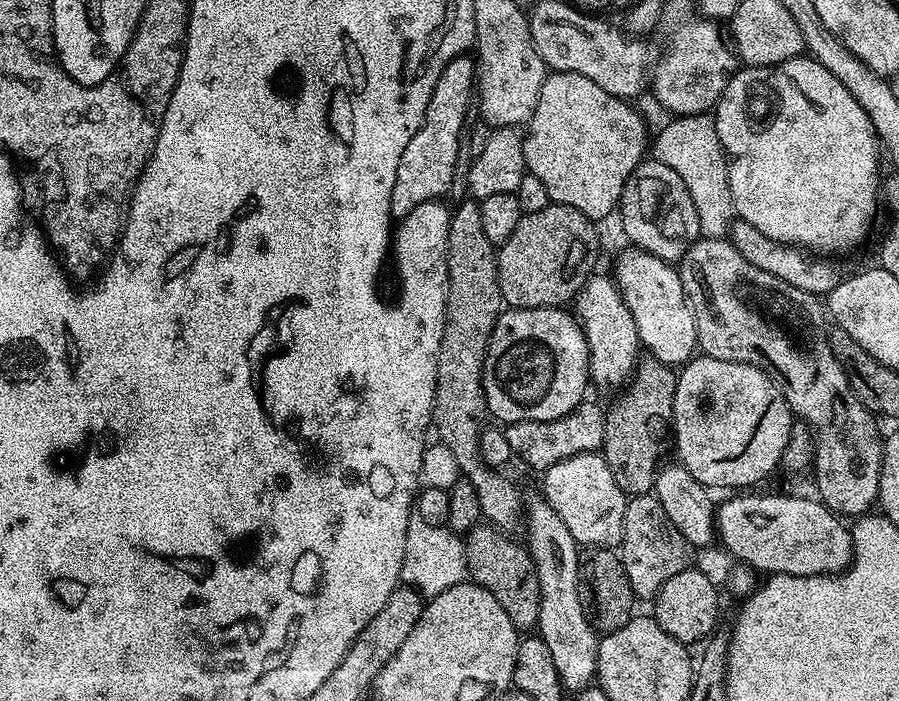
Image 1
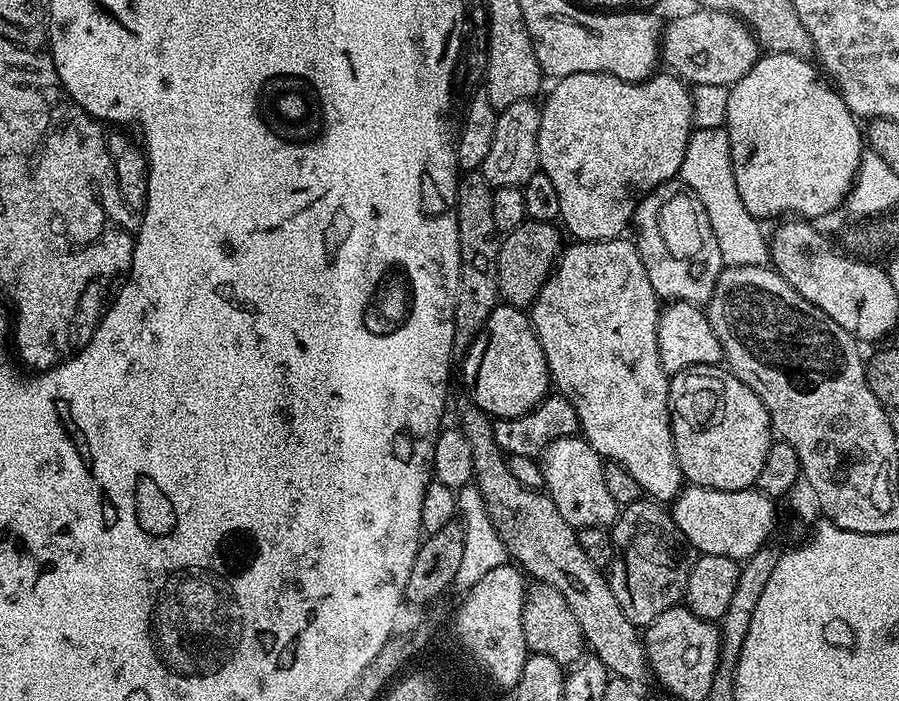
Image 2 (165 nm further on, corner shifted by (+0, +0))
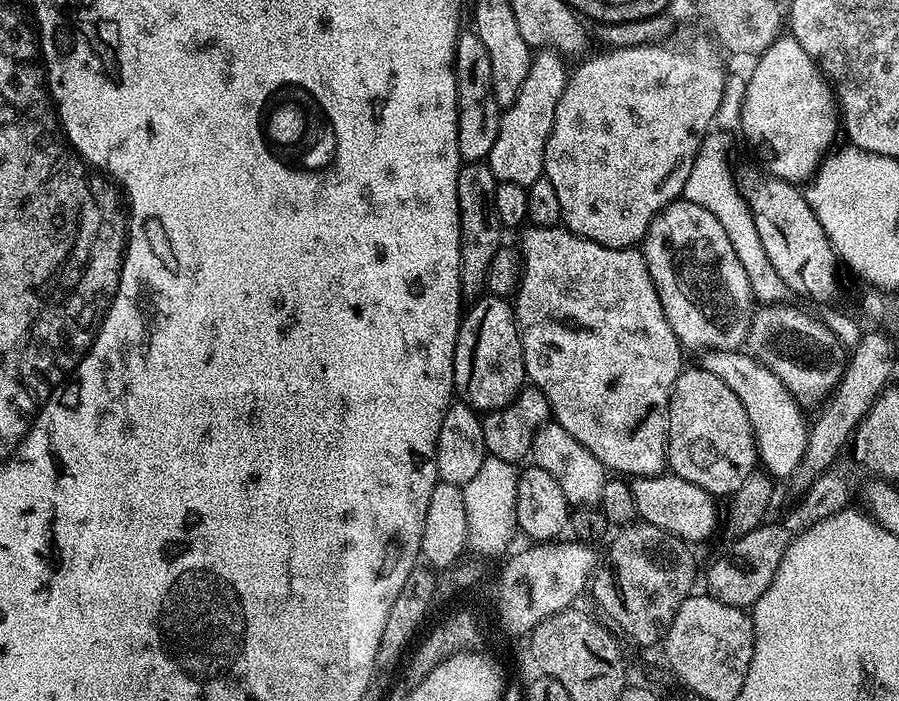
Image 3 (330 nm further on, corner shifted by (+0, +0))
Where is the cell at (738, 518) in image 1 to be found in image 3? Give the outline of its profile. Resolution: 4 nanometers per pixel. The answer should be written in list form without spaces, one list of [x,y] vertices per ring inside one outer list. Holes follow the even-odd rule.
[[[675,474],[638,476],[631,481],[636,515],[643,523],[658,526],[679,540],[708,540],[716,528],[717,501],[706,490]]]

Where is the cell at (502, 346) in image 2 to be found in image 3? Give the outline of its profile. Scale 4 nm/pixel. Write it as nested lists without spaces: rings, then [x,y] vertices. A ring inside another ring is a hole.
[[[481,295],[472,304],[472,309],[463,313],[458,338],[454,346],[454,388],[459,399],[471,404],[481,413],[493,412],[496,408],[506,406],[525,387],[524,351],[520,341],[520,325],[513,305],[503,296]]]

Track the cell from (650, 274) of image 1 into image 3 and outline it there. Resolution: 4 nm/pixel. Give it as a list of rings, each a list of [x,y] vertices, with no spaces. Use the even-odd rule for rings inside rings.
[[[744,350],[710,352],[701,355],[698,364],[710,374],[722,378],[722,382],[726,382],[726,386],[738,394],[738,402],[742,402],[750,418],[756,439],[756,455],[763,471],[773,478],[795,477],[803,455],[806,454],[810,424],[807,419],[804,421],[801,401],[792,396],[790,390],[786,390],[782,378],[778,378],[778,374],[771,372],[755,356]]]

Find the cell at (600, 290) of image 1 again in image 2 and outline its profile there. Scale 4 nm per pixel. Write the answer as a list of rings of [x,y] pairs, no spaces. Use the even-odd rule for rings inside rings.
[[[617,238],[572,242],[569,248],[567,245],[531,304],[530,319],[548,363],[551,383],[574,406],[583,439],[605,461],[622,465],[645,497],[671,502],[680,495],[686,481],[672,441],[670,376],[664,371],[658,350],[661,311],[661,301],[654,286],[650,286],[635,243]]]

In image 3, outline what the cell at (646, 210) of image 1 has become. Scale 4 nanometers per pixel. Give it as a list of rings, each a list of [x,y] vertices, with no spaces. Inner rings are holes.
[[[683,198],[673,200],[652,219],[652,225],[642,241],[642,251],[650,278],[658,290],[666,322],[670,322],[670,330],[674,330],[681,349],[707,354],[735,352],[745,347],[754,315],[750,278],[746,278],[746,270],[742,270],[738,254],[734,254],[734,246],[730,246],[726,230],[722,230],[718,218],[714,218],[710,210]]]

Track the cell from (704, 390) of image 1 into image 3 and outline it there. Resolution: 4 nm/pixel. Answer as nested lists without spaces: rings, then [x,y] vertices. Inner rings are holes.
[[[685,367],[672,387],[672,397],[668,403],[668,454],[666,464],[675,475],[686,478],[686,482],[694,482],[694,486],[706,490],[714,498],[721,498],[720,496],[724,496],[723,498],[731,497],[732,493],[738,490],[738,486],[742,486],[742,482],[746,482],[746,478],[750,478],[750,474],[757,471],[758,457],[756,455],[756,439],[752,433],[750,418],[746,414],[742,402],[738,402],[738,394],[734,394],[734,390],[730,390],[730,386],[726,386],[726,382],[722,382],[722,378],[710,374],[702,367]]]

